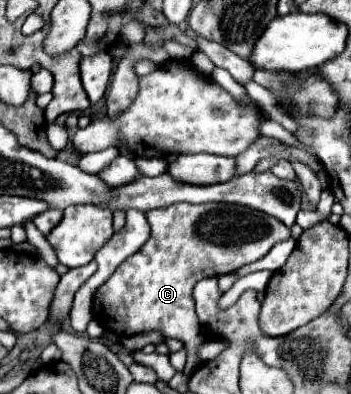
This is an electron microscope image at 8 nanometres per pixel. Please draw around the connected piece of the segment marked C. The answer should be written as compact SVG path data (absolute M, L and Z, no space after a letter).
M178 202L166 208L158 210L148 210L146 220L152 228L152 234L148 242L136 252L132 258L127 258L116 268L116 272L96 290L94 294L94 318L104 324L114 334L120 336L132 336L148 330L160 330L166 338L178 338L184 348L186 348L186 366L184 374L192 376L196 366L200 364L198 358L198 346L204 342L204 334L200 330L200 320L194 312L194 300L192 300L192 288L198 280L210 278L210 276L220 276L238 270L240 266L246 266L250 262L256 262L264 258L270 248L278 240L286 240L290 236L290 228L284 226L280 220L258 212L250 210L246 206L238 204L188 204L188 202Z

